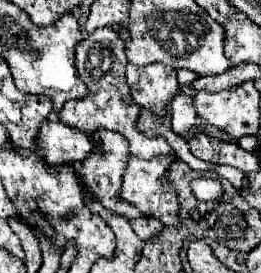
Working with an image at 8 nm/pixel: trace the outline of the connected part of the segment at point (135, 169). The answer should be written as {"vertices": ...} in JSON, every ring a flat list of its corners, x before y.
{"vertices":[[157,156,157,158,149,158,149,160,129,158,129,164,127,164,125,174,123,174,123,186,121,186,123,200,127,200,129,204,135,204,135,208,143,216,155,216,155,220,159,220,165,226,179,222,177,196,167,186,161,186,161,178,165,176,171,162,173,160,167,160,167,156]]}

